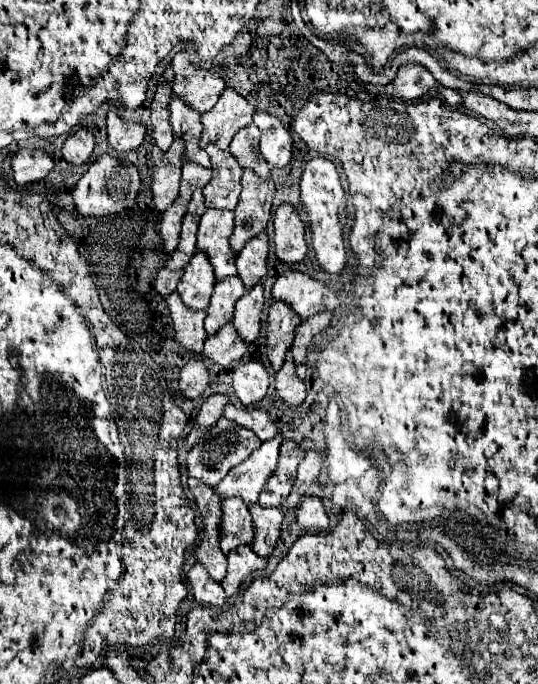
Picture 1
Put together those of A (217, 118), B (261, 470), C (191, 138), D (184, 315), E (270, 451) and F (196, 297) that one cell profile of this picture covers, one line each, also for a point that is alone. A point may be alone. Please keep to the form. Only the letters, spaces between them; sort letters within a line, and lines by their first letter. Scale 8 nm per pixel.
A
B E
C
D
F

